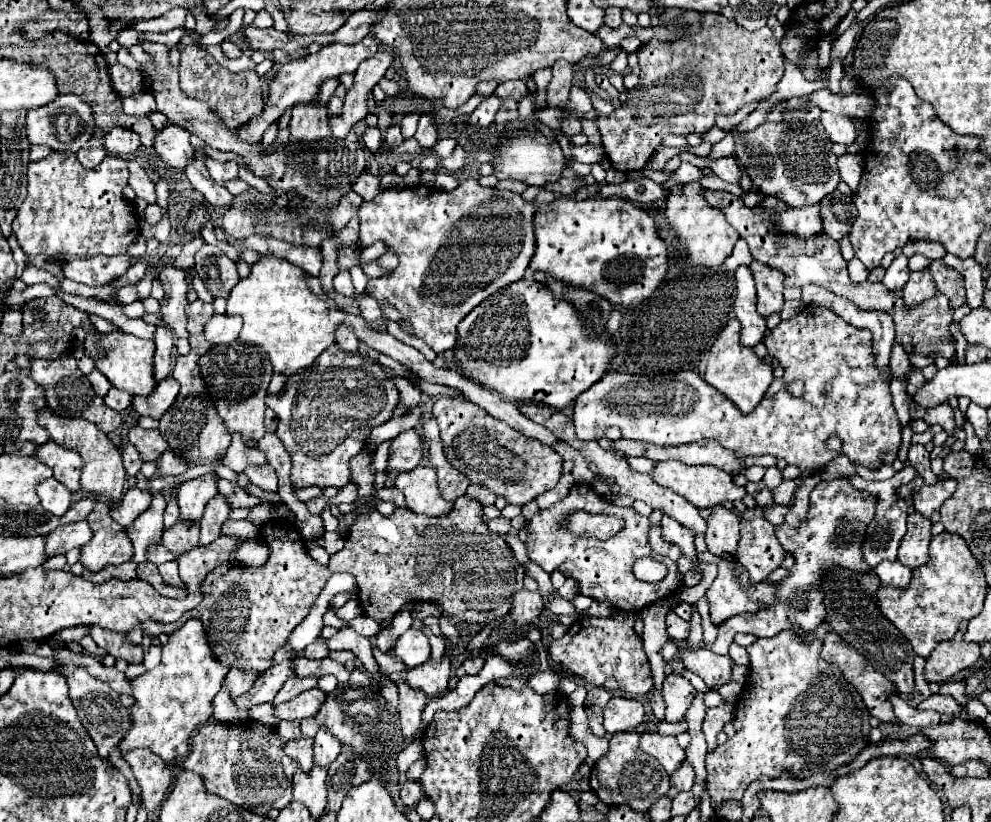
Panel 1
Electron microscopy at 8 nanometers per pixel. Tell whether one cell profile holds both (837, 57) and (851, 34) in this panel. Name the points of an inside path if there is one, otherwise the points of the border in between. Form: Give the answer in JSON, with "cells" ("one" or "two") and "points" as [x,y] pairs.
{"cells":"one","points":[[841,46]]}

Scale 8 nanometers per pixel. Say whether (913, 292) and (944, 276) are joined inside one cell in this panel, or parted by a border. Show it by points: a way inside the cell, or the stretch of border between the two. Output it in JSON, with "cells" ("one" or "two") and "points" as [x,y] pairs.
{"cells":"two","points":[[925,271],[929,272],[929,274],[933,277],[934,287],[937,287],[938,293]]}

